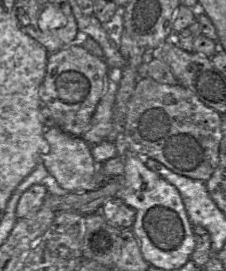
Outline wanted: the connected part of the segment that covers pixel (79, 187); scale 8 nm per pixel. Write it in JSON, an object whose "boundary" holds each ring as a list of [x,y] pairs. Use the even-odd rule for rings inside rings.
{"boundary":[[[56,125],[44,131],[45,150],[40,162],[46,167],[49,175],[65,192],[86,192],[95,190],[93,175],[98,164],[91,155],[91,146],[82,137],[72,136]]]}

